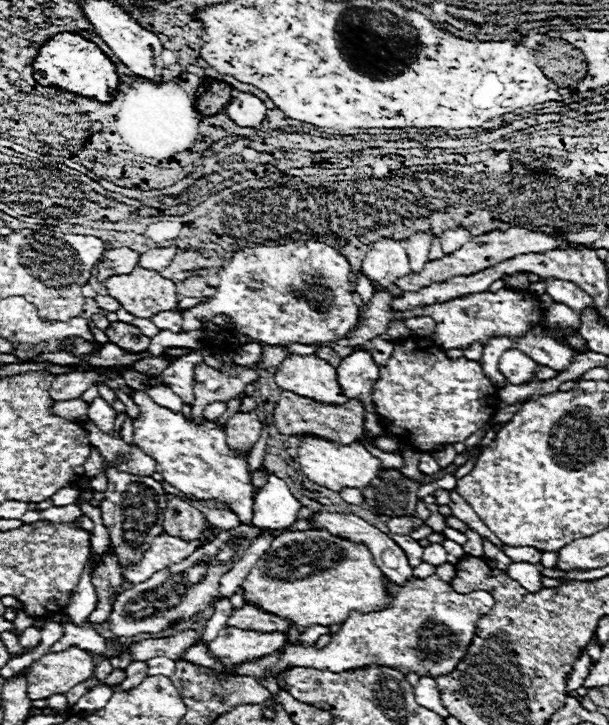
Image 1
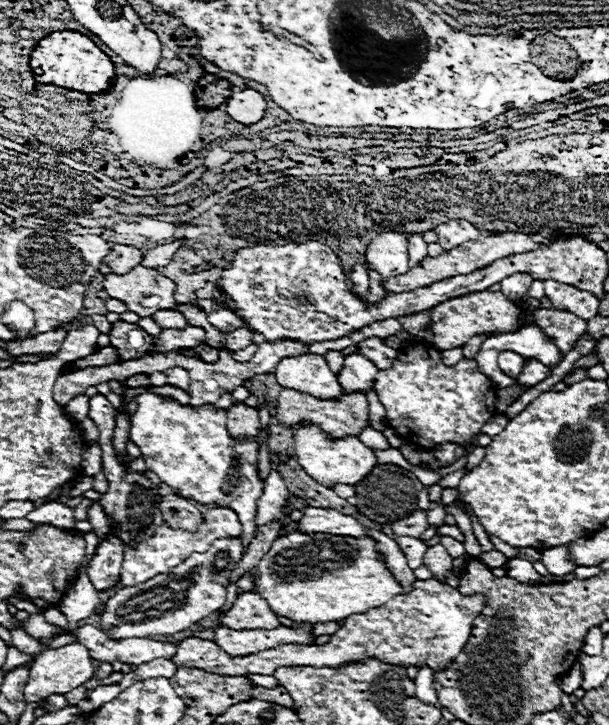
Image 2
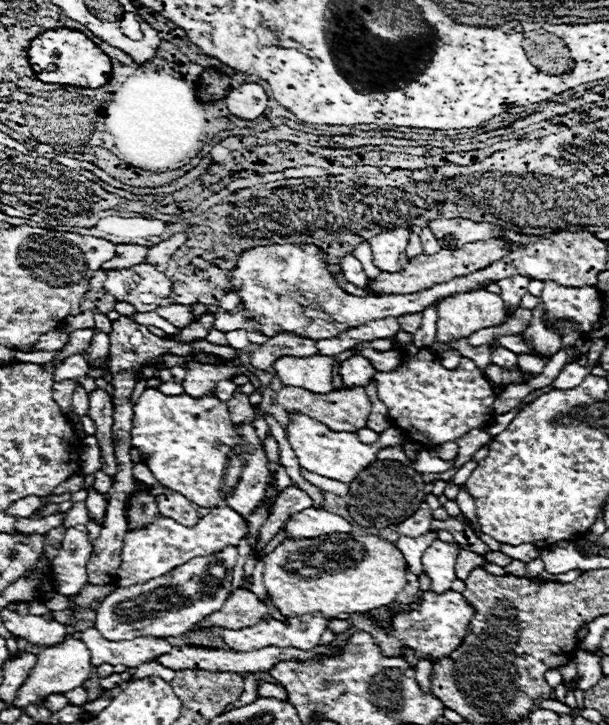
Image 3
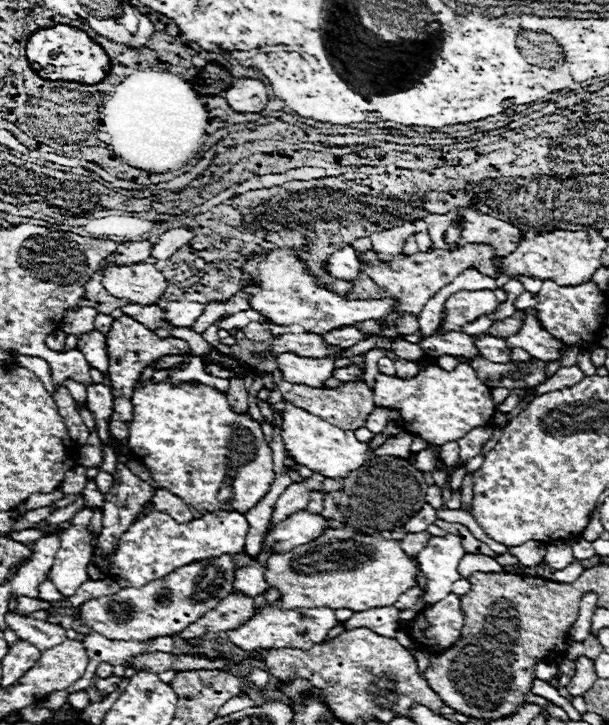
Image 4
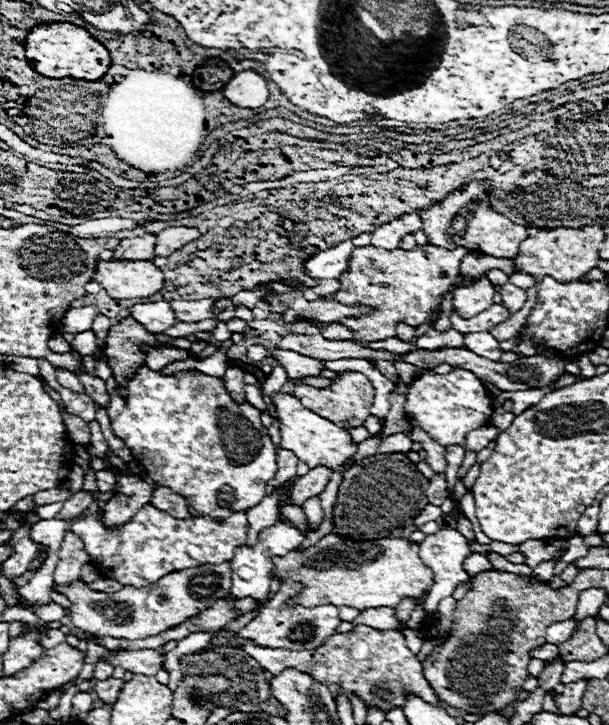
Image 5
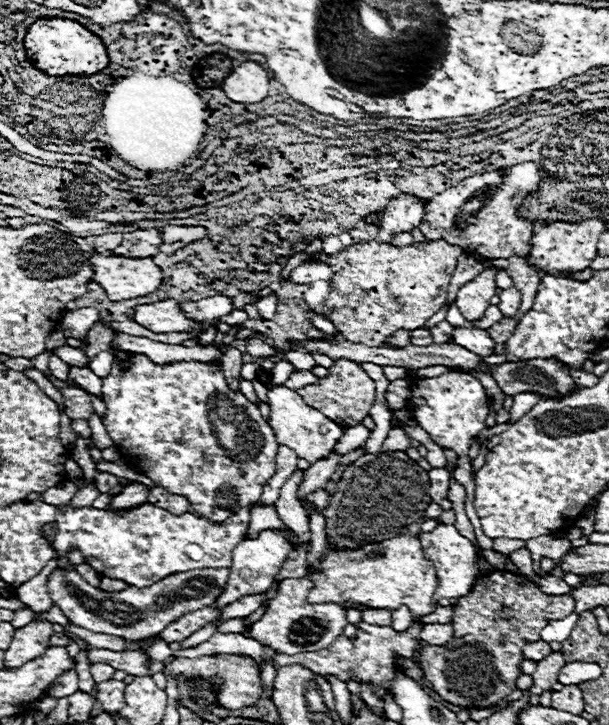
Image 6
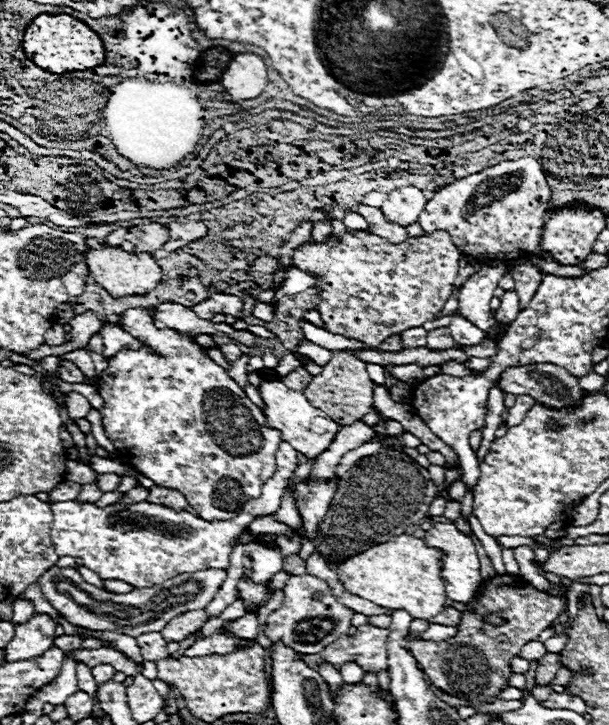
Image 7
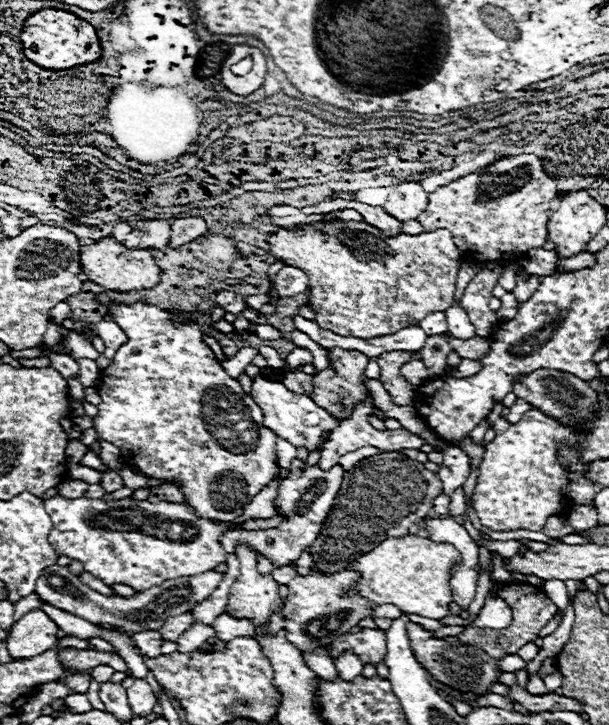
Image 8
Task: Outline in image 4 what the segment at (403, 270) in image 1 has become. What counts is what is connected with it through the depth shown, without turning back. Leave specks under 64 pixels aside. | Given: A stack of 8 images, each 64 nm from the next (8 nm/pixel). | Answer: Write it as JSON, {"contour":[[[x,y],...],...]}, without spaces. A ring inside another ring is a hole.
{"contour":[[[406,220],[400,226],[394,226],[390,230],[382,230],[382,232],[372,234],[370,236],[372,250],[376,250],[382,260],[390,260],[392,256],[402,252],[402,246],[404,246],[406,238],[412,236],[412,234],[416,234],[416,224],[412,220]]]}

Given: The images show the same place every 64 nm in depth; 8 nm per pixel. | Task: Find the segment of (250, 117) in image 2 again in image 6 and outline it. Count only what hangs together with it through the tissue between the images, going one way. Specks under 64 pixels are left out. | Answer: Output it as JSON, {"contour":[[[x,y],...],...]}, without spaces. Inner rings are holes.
{"contour":[[[240,62],[224,78],[222,90],[226,96],[240,104],[256,104],[268,96],[268,74],[258,62]]]}

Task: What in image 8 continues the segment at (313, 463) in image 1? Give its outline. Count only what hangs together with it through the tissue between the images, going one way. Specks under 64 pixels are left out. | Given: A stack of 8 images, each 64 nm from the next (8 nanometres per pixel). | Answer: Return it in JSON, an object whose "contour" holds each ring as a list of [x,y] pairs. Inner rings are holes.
{"contour":[[[258,374],[252,380],[252,392],[250,392],[250,396],[256,400],[256,404],[264,412],[264,426],[268,426],[270,430],[274,430],[282,438],[288,438],[288,442],[292,442],[298,448],[304,446],[310,452],[316,450],[328,438],[330,430],[336,428],[338,420],[332,418],[320,406],[316,406],[316,402],[312,398],[302,396],[302,394],[294,394],[294,392],[286,390],[284,384],[270,382],[270,380],[262,378],[262,374]]]}

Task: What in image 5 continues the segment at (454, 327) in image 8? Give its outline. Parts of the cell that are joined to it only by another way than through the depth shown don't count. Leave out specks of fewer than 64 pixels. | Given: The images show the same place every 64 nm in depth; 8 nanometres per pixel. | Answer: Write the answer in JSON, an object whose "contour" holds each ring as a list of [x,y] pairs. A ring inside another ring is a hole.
{"contour":[[[490,332],[464,334],[464,346],[468,350],[472,350],[474,354],[480,354],[482,358],[488,358],[488,360],[500,360],[500,356],[502,356],[498,342],[494,340],[494,336]]]}

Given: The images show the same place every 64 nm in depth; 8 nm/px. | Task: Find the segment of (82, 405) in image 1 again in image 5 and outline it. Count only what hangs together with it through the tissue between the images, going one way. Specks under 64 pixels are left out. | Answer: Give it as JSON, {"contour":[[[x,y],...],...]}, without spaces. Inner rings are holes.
{"contour":[[[56,368],[56,378],[58,378],[58,382],[60,382],[64,388],[70,388],[70,390],[76,390],[76,392],[82,392],[82,390],[84,390],[82,384],[78,382],[78,378],[76,378],[72,372],[68,372],[68,370]]]}

